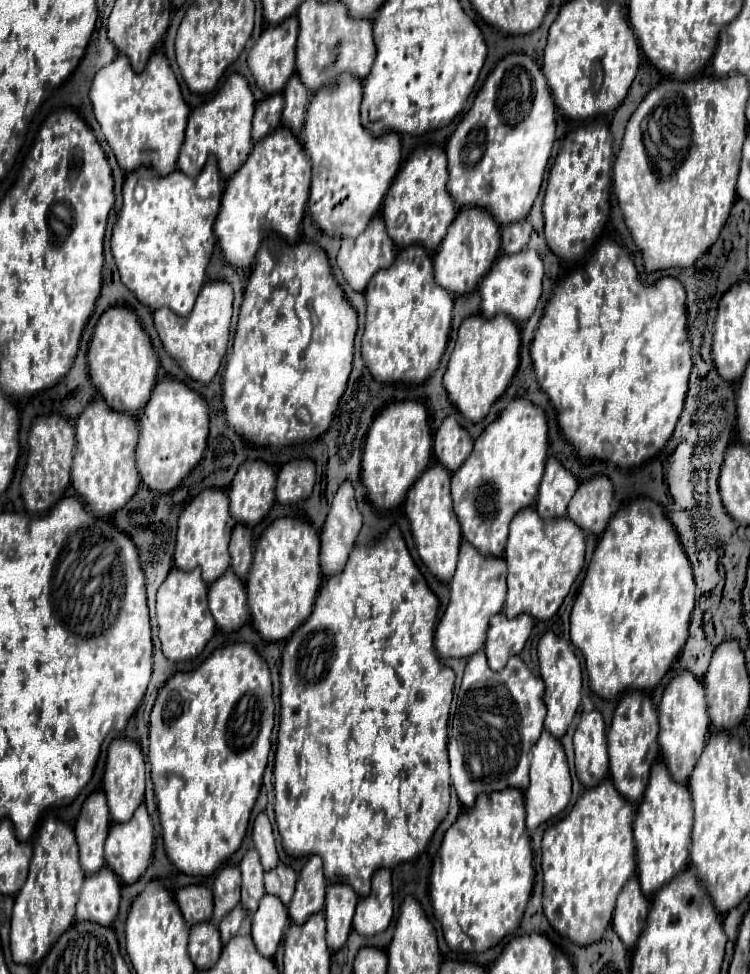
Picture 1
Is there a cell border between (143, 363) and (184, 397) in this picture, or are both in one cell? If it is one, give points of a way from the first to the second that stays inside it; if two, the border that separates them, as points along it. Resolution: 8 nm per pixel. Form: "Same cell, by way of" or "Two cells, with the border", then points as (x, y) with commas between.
Two cells, with the border (137, 417), (138, 414), (145, 408), (147, 401), (149, 401), (150, 399), (151, 391), (154, 389), (156, 382), (160, 378)

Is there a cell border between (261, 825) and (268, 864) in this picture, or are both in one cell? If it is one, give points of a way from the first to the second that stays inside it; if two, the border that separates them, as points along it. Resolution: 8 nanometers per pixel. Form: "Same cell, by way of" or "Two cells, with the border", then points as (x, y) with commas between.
Same cell, by way of (269, 845)

